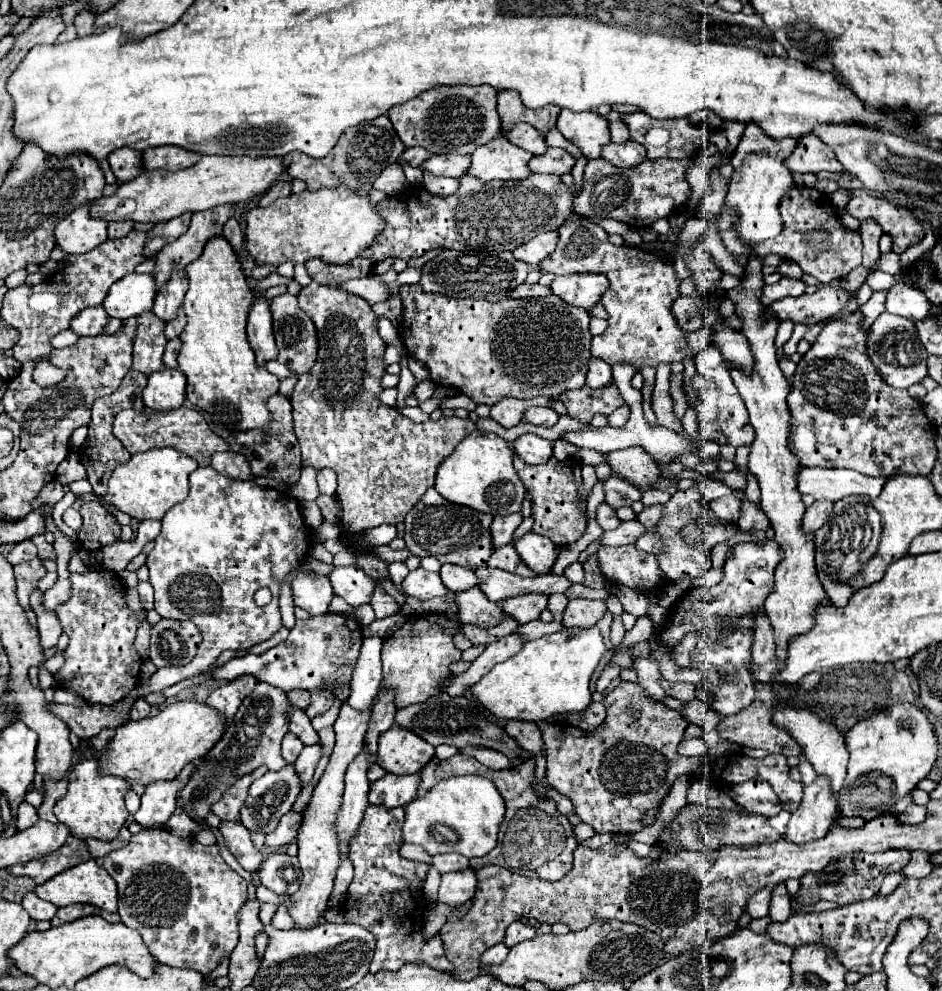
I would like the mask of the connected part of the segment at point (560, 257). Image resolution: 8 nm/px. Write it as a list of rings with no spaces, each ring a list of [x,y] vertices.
[[[574,216],[570,218],[574,222],[562,224],[558,228],[558,246],[556,250],[538,264],[542,272],[550,274],[572,274],[572,272],[600,272],[608,278],[610,286],[604,292],[604,308],[608,312],[608,328],[604,334],[592,338],[592,356],[606,360],[610,366],[616,364],[632,364],[636,370],[644,366],[658,366],[658,364],[674,364],[674,362],[684,362],[688,358],[688,342],[686,342],[686,332],[680,328],[672,314],[672,304],[680,296],[678,286],[680,280],[672,268],[672,262],[664,260],[660,254],[646,252],[642,248],[634,246],[614,246],[608,242],[608,234],[604,228],[598,224],[590,222],[588,218]]]

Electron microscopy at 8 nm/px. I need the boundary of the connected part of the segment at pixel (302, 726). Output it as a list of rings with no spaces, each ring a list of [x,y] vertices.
[[[290,704],[288,706],[288,718],[290,718],[290,732],[296,734],[306,746],[316,744],[320,740],[318,734],[314,732],[312,724],[310,724],[310,718],[304,714],[304,710]]]

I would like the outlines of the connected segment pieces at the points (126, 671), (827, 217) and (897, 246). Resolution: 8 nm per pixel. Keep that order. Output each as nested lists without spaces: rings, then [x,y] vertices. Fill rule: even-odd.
[[[92,566],[86,574],[70,574],[72,594],[56,608],[56,616],[70,638],[66,662],[54,674],[56,682],[82,696],[88,704],[112,704],[138,684],[142,658],[134,650],[138,616],[126,608],[126,588],[112,570]]]
[[[794,186],[780,204],[780,214],[784,218],[784,230],[780,236],[758,244],[756,252],[766,256],[768,252],[780,254],[782,258],[794,260],[802,272],[818,278],[822,284],[830,284],[844,278],[852,268],[862,264],[862,240],[856,232],[846,232],[836,218],[830,196],[808,186]]]
[[[850,190],[846,212],[858,220],[874,218],[886,234],[894,238],[894,252],[902,254],[910,244],[916,244],[924,236],[924,228],[916,220],[916,216],[892,202],[872,196],[866,190]]]

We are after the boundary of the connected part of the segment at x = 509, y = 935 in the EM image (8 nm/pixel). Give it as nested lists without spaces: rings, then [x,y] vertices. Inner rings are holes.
[[[514,922],[506,928],[506,938],[504,938],[504,944],[508,948],[512,948],[514,944],[522,942],[522,940],[528,940],[534,936],[534,926],[532,924],[522,924],[522,922]]]

